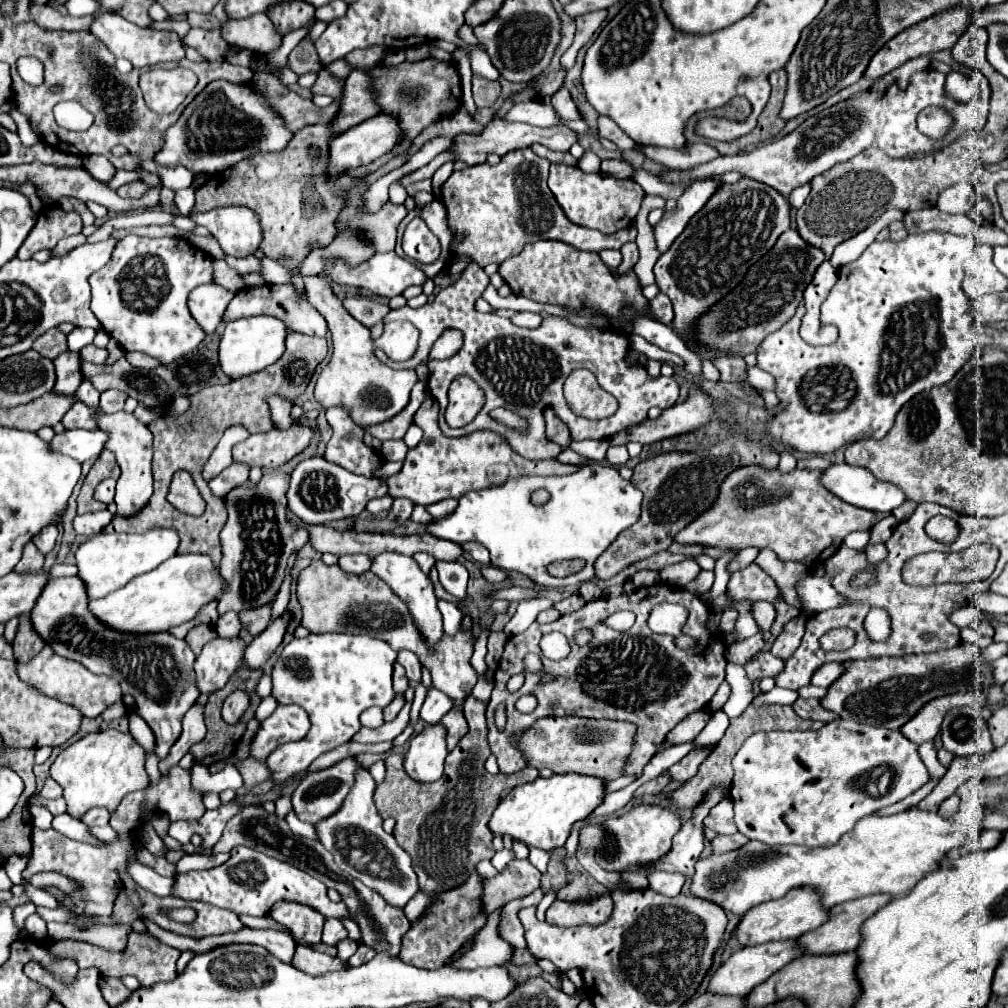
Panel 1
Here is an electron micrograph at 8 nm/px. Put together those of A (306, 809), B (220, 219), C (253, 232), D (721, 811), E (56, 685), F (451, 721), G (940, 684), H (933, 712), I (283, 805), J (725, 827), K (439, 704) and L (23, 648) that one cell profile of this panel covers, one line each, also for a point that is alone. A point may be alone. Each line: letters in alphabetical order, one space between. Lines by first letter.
A
B C
D J
E
F
G
H
I
K
L

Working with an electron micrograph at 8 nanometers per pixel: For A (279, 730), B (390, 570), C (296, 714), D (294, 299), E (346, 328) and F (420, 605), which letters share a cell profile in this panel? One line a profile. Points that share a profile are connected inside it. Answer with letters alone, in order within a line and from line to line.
A C
B F
D
E

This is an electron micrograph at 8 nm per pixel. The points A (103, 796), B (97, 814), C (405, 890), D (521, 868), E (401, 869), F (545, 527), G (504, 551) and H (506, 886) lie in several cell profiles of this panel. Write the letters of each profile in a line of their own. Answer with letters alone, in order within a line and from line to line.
A
B
C E
D H
F G

